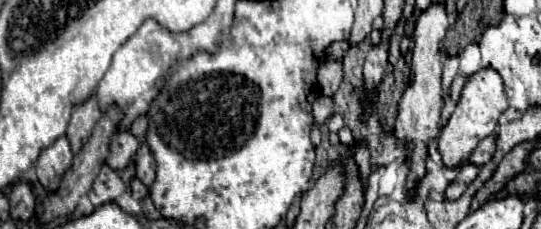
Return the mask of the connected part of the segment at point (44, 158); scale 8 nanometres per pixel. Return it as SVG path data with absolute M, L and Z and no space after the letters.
M66 135L56 139L56 143L46 147L44 151L40 151L40 157L36 161L36 175L38 181L44 185L44 189L48 191L58 189L62 173L72 165L72 157L74 155Z

